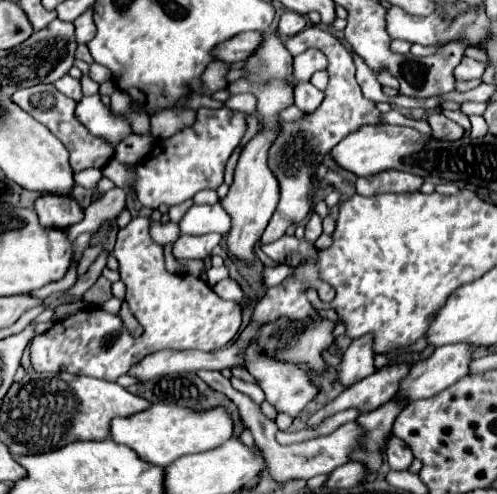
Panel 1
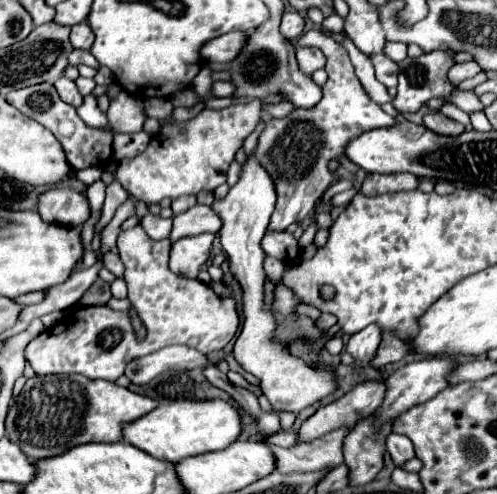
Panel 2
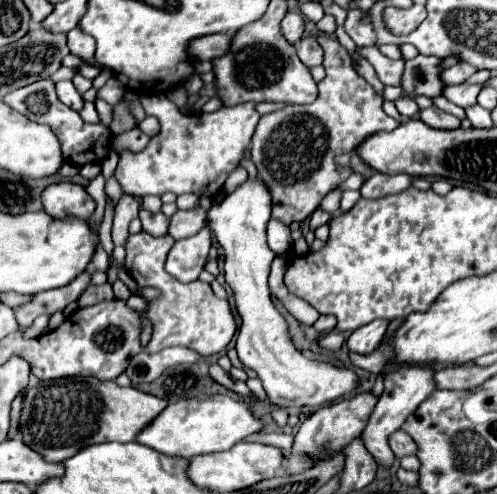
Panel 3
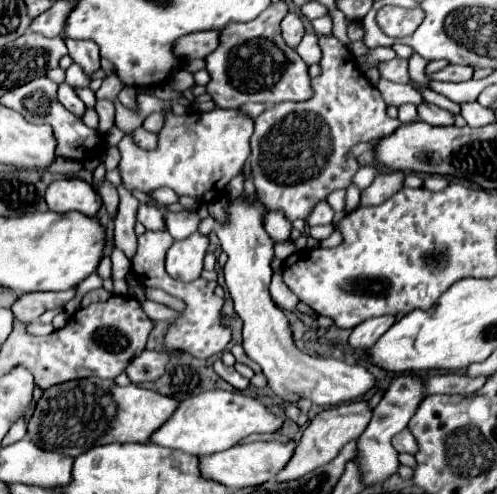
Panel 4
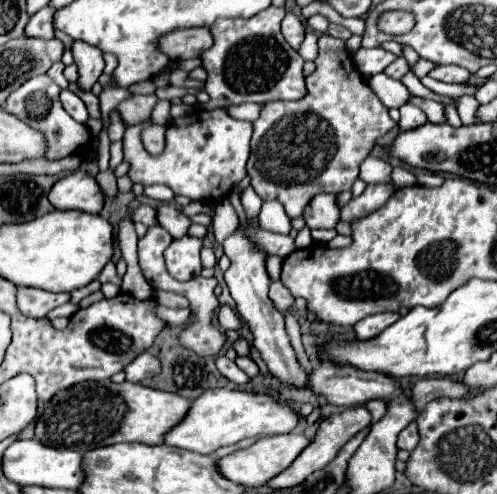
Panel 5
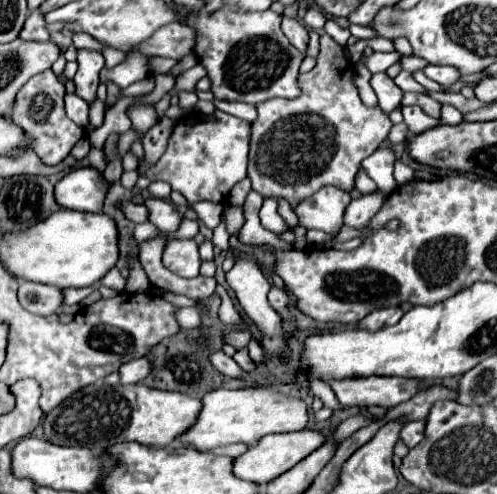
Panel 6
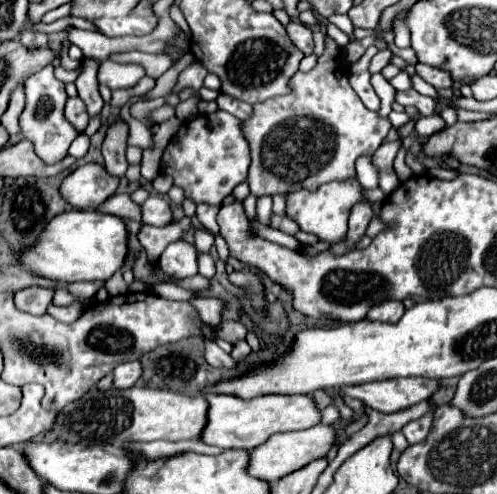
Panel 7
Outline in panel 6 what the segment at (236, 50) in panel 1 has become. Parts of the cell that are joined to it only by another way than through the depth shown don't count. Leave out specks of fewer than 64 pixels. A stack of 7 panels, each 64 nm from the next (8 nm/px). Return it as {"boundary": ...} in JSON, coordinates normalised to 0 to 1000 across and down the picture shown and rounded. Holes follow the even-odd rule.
{"boundary":[[[346,45],[330,49],[302,77],[294,77],[290,89],[278,93],[278,101],[290,105],[294,113],[334,113],[362,121],[366,113],[390,101],[390,89],[394,89],[394,65],[374,49]]]}

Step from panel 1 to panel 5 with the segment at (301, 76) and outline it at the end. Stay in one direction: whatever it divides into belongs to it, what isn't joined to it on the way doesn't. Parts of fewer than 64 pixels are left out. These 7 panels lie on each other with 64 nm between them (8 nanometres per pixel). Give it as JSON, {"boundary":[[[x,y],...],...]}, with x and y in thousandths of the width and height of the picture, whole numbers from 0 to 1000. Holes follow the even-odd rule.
{"boundary":[[[618,65],[600,105],[612,121],[632,121],[640,113],[640,73],[632,65]]]}

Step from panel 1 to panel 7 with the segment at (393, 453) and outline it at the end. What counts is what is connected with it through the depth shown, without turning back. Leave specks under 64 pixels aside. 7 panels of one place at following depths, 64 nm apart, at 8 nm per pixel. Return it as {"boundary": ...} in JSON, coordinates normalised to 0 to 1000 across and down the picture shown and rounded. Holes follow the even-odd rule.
{"boundary":[[[865,810],[861,818],[865,818],[865,830],[861,830],[853,842],[821,854],[821,858],[809,866],[821,899],[837,899],[837,895],[845,895],[845,891],[853,891],[853,887],[861,883],[861,874],[865,874],[865,866],[869,866],[873,834],[877,834],[877,814]]]}

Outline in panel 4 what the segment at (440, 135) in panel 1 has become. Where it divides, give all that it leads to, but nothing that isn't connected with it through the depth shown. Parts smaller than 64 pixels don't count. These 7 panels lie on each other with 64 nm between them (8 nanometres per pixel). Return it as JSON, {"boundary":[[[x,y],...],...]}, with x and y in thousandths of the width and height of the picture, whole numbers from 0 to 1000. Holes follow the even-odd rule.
{"boundary":[[[861,206],[841,211],[841,235],[845,235],[845,243],[853,243],[869,255],[909,255],[913,251],[913,239],[901,223],[889,223],[885,215],[861,211]]]}

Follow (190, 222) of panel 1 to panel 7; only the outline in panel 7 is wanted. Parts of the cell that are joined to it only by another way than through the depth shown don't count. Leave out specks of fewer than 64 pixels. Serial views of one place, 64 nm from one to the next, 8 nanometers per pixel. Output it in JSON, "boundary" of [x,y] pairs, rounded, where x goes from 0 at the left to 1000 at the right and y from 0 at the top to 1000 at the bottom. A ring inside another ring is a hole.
{"boundary":[[[302,397],[290,413],[282,413],[286,449],[306,457],[334,457],[346,449],[346,421],[322,397]]]}

